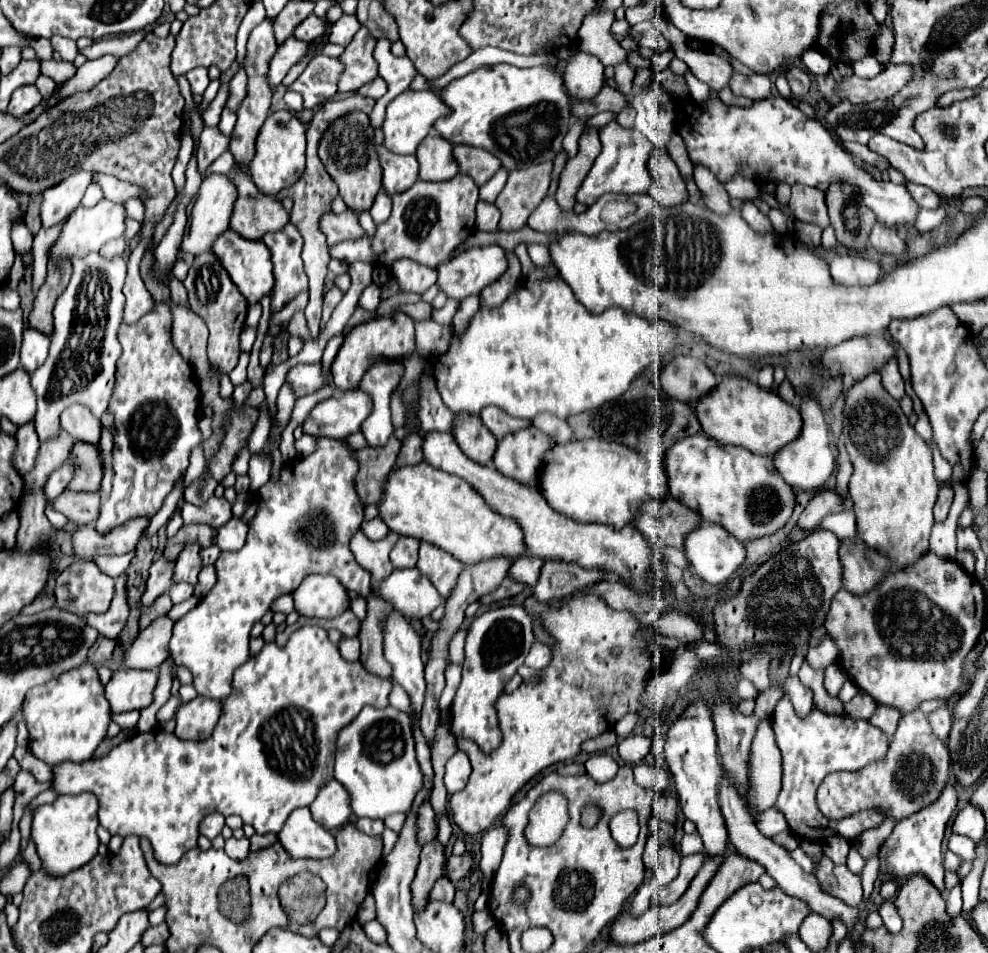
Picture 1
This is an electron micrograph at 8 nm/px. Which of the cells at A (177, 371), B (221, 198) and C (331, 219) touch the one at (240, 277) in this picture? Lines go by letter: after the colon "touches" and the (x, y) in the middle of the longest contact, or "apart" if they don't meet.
A: apart
B: touches (217, 236)
C: apart

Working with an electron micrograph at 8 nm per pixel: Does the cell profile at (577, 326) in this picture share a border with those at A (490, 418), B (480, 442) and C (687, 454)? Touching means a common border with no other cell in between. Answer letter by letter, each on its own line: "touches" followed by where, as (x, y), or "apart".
A: touches (505, 412)
B: touches (468, 413)
C: apart

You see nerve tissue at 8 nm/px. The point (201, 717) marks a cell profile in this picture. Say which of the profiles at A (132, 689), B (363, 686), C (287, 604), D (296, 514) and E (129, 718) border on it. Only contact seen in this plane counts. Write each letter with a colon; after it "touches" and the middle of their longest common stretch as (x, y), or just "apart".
A: apart
B: touches (205, 738)
C: apart
D: touches (210, 697)
E: apart

